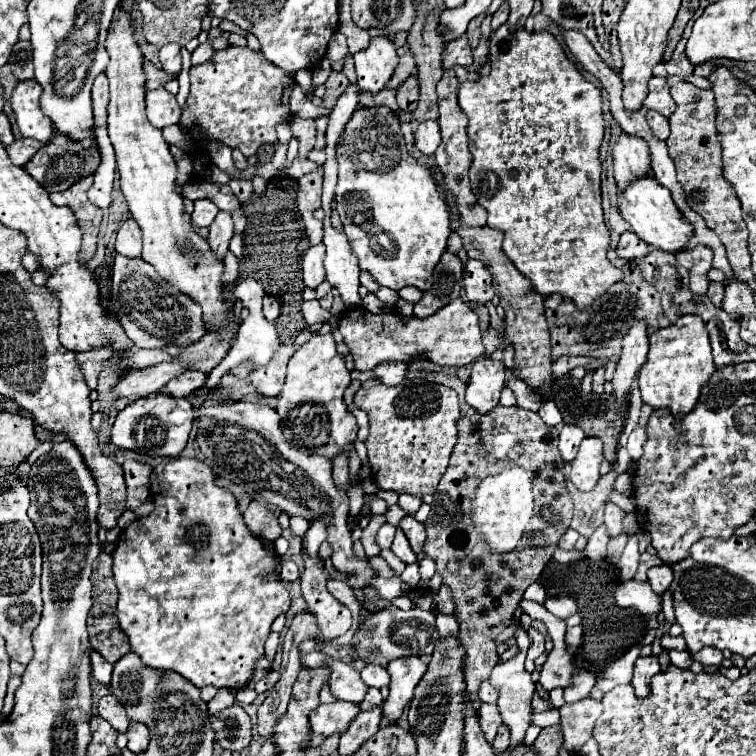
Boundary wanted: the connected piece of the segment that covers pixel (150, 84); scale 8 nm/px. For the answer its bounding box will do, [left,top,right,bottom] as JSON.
[144,60,174,90]

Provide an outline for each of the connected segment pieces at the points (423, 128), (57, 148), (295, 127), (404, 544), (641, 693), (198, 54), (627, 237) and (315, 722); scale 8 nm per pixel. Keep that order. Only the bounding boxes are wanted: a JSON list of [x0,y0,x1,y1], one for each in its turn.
[[414,120,440,156],[24,134,98,192],[292,118,316,158],[390,528,418,564],[632,656,660,698],[192,40,214,66],[618,232,650,260],[312,702,360,734]]

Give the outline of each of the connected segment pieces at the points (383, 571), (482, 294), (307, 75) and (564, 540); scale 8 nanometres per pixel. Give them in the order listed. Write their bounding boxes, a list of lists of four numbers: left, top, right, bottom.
[[368,556,394,578],[464,260,494,304],[294,68,312,98],[558,528,578,550]]

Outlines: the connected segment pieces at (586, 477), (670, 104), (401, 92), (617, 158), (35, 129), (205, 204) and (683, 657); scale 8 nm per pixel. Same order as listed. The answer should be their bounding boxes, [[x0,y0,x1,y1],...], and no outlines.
[[570,438,604,492],[644,78,676,118],[396,76,420,112],[614,134,652,192],[12,80,54,142],[192,198,220,228],[668,650,694,668]]

